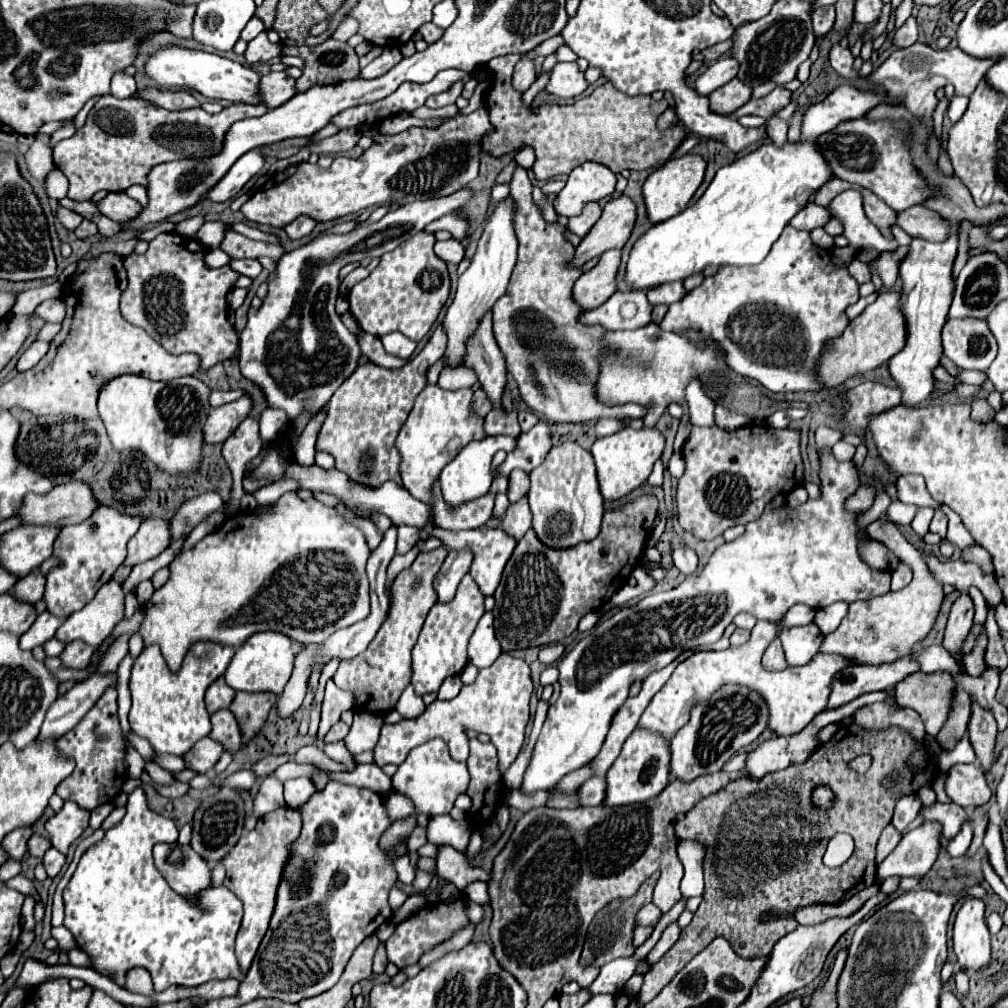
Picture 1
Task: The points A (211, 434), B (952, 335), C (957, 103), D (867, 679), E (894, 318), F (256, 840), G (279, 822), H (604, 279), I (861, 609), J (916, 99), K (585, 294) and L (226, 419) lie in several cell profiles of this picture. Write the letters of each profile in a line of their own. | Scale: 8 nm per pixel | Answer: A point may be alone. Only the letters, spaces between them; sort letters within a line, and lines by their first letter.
A L
B
C
D
E
F G
H K
I
J

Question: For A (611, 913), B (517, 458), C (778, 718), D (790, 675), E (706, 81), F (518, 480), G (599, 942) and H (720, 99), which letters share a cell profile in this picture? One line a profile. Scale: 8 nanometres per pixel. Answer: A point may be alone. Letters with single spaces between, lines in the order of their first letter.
A G
B
C D
E
F
H

